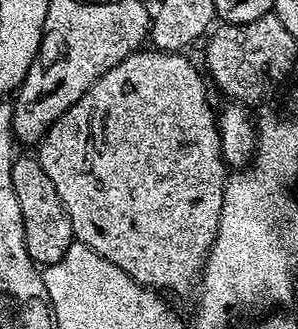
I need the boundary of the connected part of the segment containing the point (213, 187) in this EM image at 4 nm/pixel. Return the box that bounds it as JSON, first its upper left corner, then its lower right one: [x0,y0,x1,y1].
[35,51,227,296]

